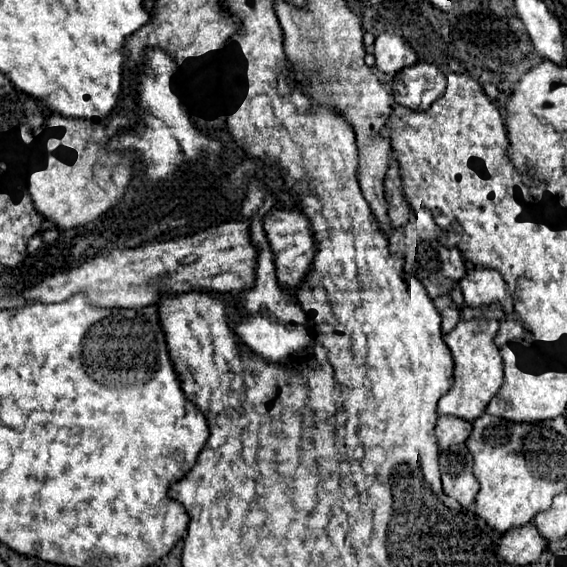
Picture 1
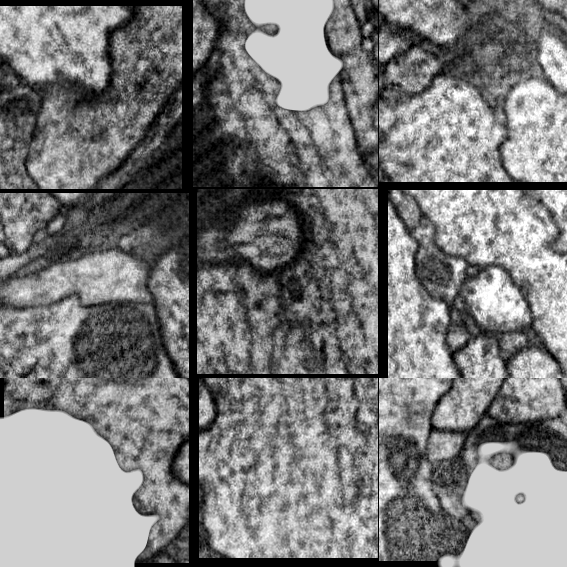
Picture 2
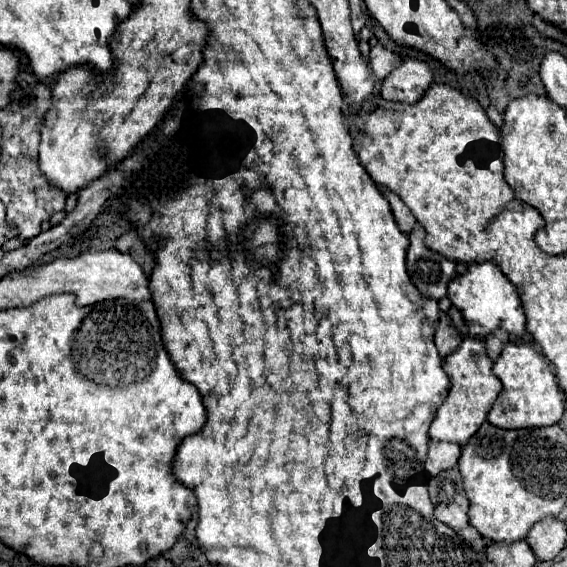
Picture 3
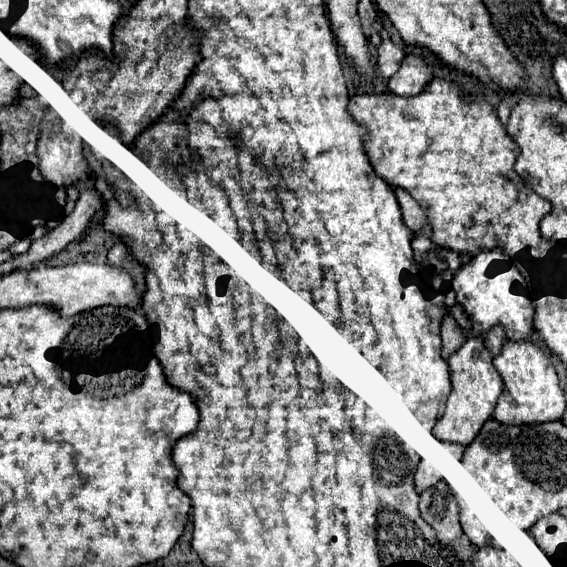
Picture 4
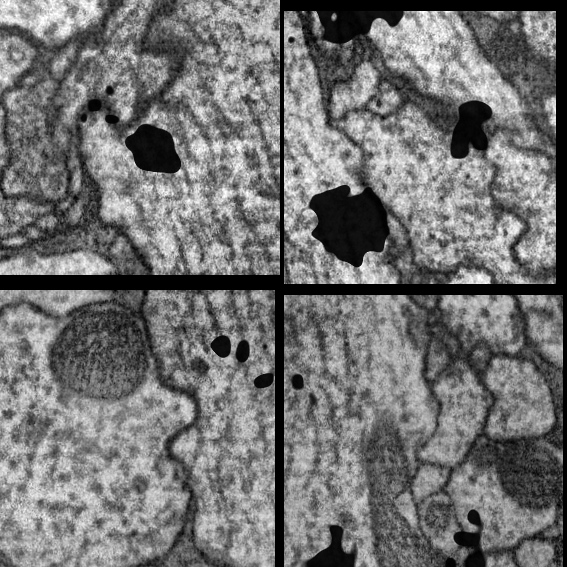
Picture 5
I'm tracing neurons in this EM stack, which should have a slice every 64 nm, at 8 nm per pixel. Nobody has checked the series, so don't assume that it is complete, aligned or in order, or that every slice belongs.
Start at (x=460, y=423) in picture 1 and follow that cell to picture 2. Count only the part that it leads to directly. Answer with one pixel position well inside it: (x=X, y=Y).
(x=443, y=445)

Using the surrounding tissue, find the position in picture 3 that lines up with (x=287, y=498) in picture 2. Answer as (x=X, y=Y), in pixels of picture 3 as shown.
(x=277, y=508)

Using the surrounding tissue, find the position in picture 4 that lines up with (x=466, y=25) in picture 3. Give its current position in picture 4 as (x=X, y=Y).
(x=474, y=17)

